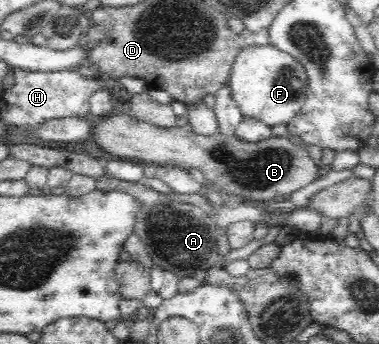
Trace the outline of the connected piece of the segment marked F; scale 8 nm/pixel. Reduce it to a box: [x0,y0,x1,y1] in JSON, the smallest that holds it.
[228,43,309,142]

